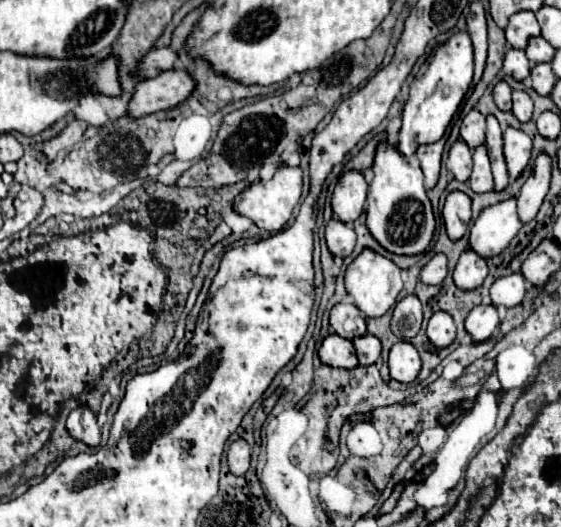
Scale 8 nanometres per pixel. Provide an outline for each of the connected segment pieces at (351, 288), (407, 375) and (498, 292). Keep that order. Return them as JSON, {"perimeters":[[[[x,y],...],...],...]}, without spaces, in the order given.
{"perimeters":[[[[363,250],[349,266],[345,272],[345,288],[349,296],[353,296],[355,306],[369,318],[379,318],[383,316],[391,306],[397,302],[397,294],[403,288],[403,272],[387,258],[375,254],[373,250]]],[[[397,342],[389,352],[391,378],[403,384],[411,384],[421,370],[421,358],[411,342]]],[[[511,274],[505,278],[497,278],[489,290],[491,304],[503,308],[515,308],[521,304],[525,296],[525,280],[521,274]]]]}

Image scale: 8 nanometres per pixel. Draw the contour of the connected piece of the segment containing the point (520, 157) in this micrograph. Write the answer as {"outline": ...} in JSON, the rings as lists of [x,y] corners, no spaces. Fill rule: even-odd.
{"outline":[[[507,128],[503,132],[505,142],[505,162],[509,170],[509,180],[517,180],[529,164],[531,158],[531,138],[523,130]]]}

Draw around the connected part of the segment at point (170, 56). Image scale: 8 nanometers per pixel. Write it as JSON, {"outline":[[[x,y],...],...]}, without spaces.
{"outline":[[[155,48],[143,58],[139,72],[143,78],[155,78],[159,76],[159,72],[171,70],[175,62],[177,62],[177,56],[175,52],[171,52],[171,48]]]}

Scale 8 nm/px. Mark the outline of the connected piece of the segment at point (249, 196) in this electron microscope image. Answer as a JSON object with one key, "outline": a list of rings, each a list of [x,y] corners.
{"outline":[[[281,166],[277,168],[277,172],[273,174],[271,180],[267,182],[257,182],[247,186],[237,198],[235,198],[235,208],[239,214],[251,218],[259,228],[269,230],[269,232],[277,232],[281,230],[287,220],[291,218],[293,208],[297,206],[299,198],[301,198],[301,190],[303,190],[303,172],[301,168],[291,168],[291,166]]]}

